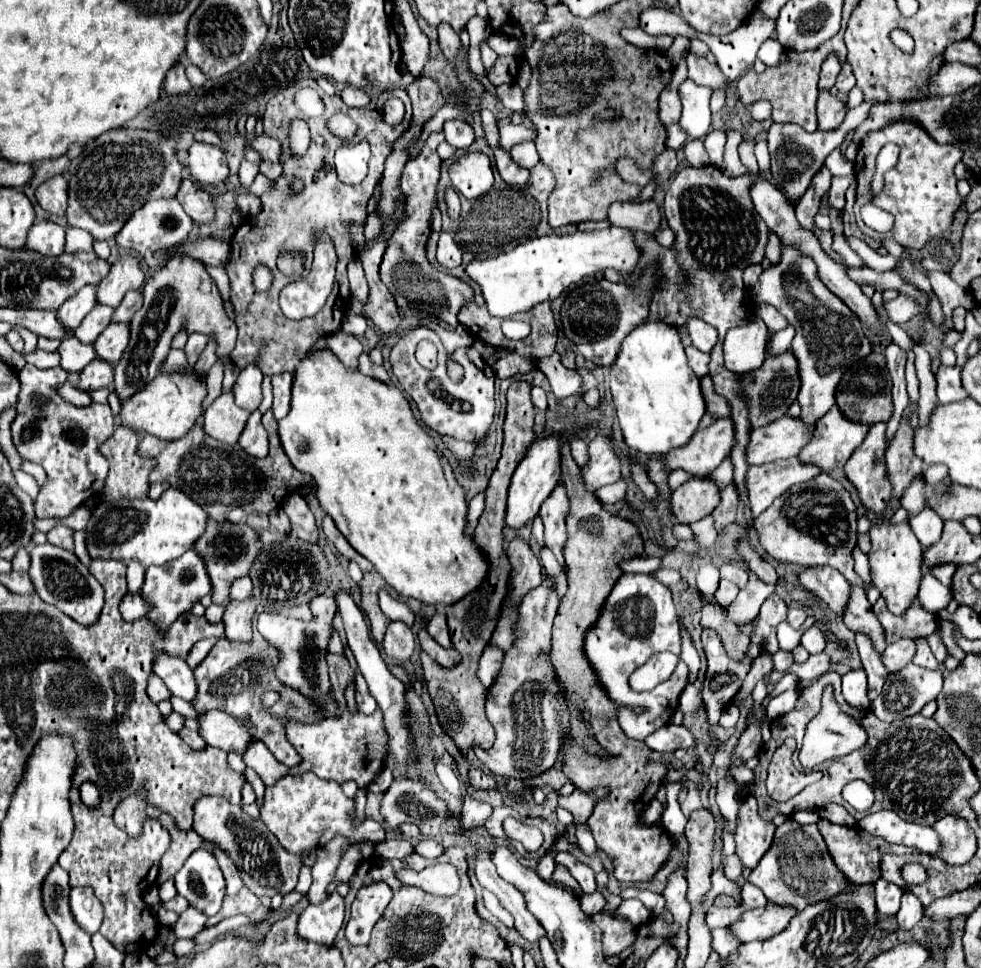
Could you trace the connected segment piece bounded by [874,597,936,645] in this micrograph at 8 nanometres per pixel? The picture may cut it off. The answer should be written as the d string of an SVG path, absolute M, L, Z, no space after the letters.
M880 597L874 605L874 613L878 621L884 627L886 633L886 643L894 643L898 639L916 639L916 637L928 637L936 629L936 615L926 611L920 605L920 599L916 597L912 605L902 613L894 615L888 611L886 601Z

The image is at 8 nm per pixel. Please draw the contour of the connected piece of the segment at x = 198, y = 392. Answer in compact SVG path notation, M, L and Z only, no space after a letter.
M188 365L184 373L160 373L140 393L122 401L122 411L118 417L122 423L130 425L132 429L140 429L144 433L156 435L158 439L172 441L184 437L194 427L194 423L202 417L204 413L202 403L206 395L208 395L206 375L196 373L194 367Z

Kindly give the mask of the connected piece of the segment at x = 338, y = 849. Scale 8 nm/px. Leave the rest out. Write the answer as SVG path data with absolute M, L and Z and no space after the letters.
M336 835L326 847L324 847L324 855L320 855L318 851L318 857L316 857L316 865L312 865L312 887L308 891L308 897L310 897L310 903L320 903L324 901L326 897L326 887L332 883L334 875L336 875L336 869L342 861L342 855L348 851L350 847L350 839L344 837L344 835Z

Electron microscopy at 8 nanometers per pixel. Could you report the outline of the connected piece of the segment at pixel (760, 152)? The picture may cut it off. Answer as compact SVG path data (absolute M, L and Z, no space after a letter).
M757 142L754 151L757 158L760 173L765 174L767 171L770 170L770 154L768 151L767 142Z

